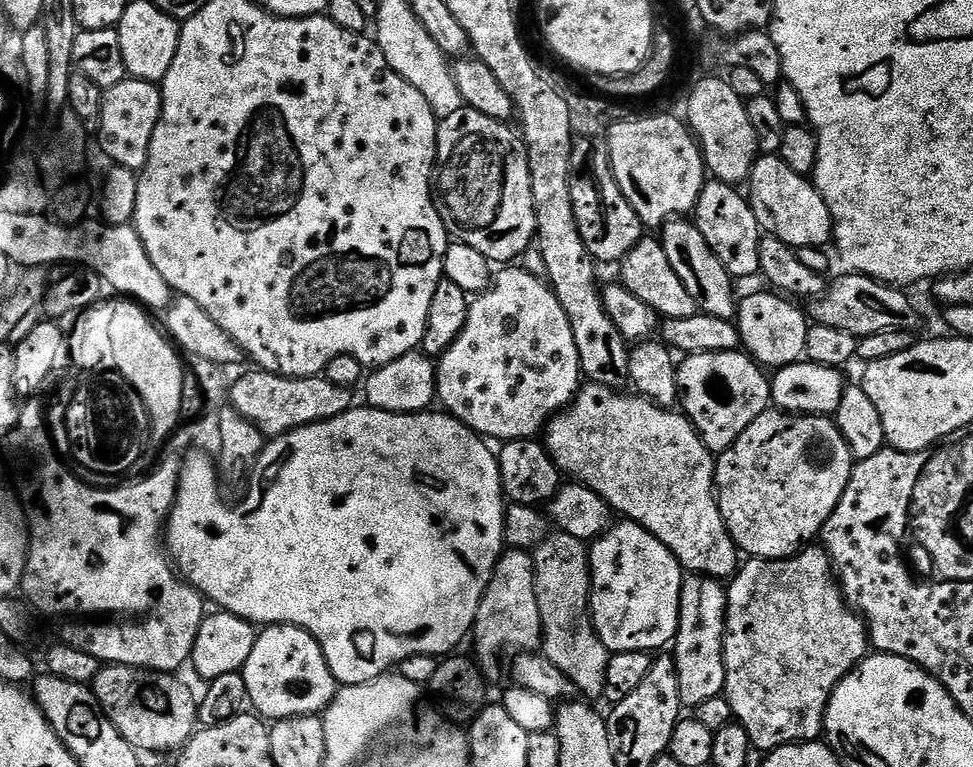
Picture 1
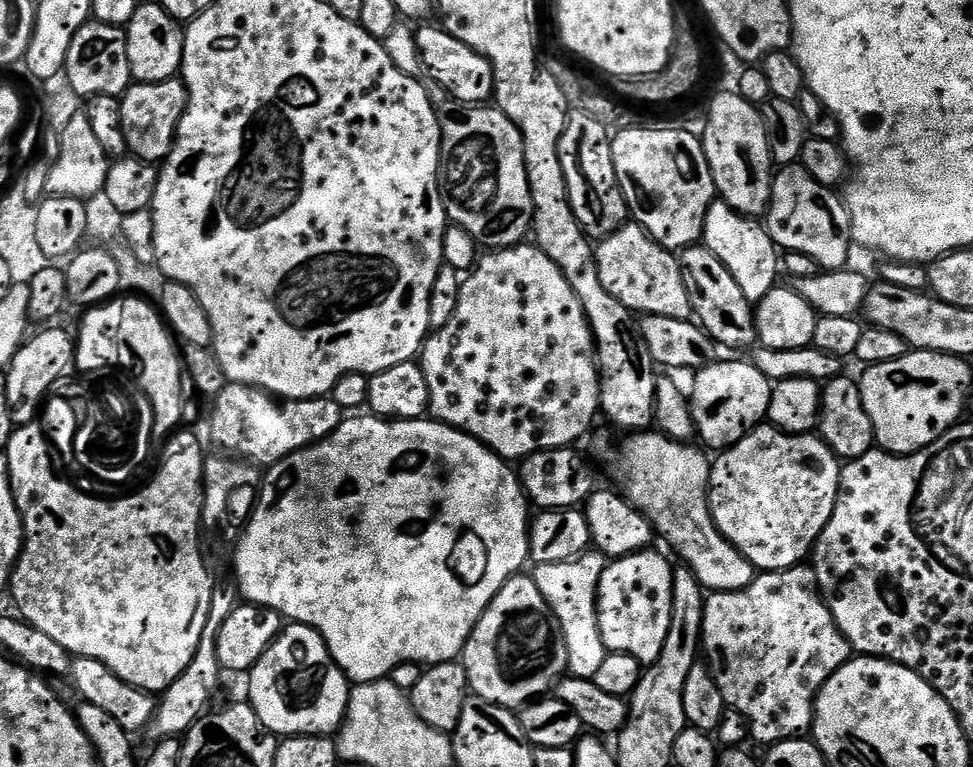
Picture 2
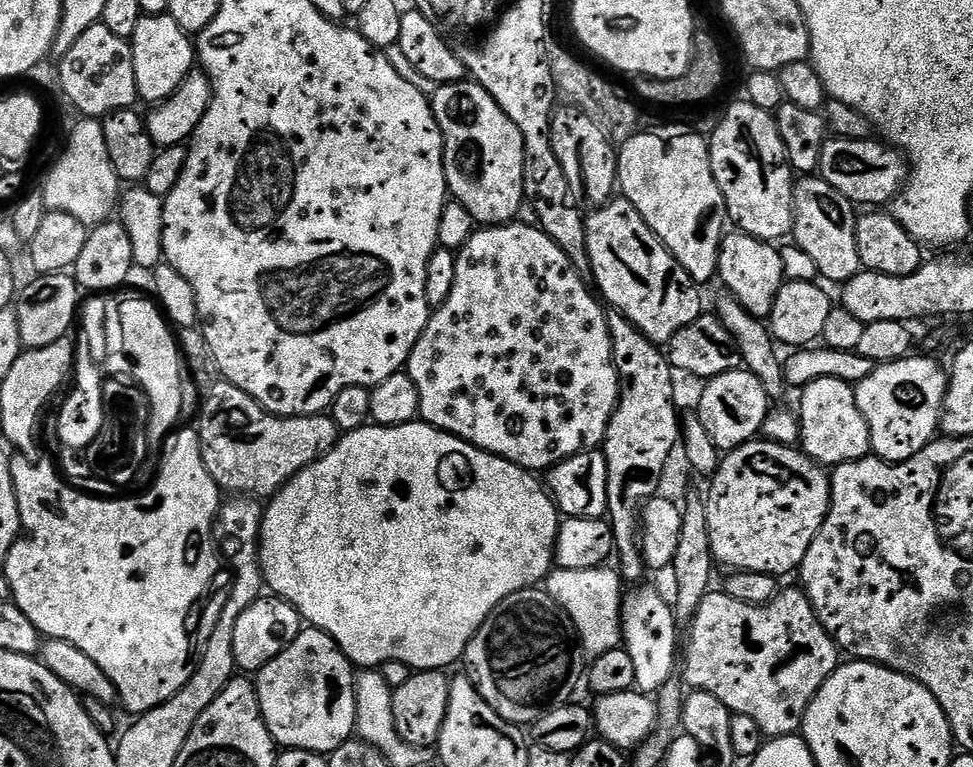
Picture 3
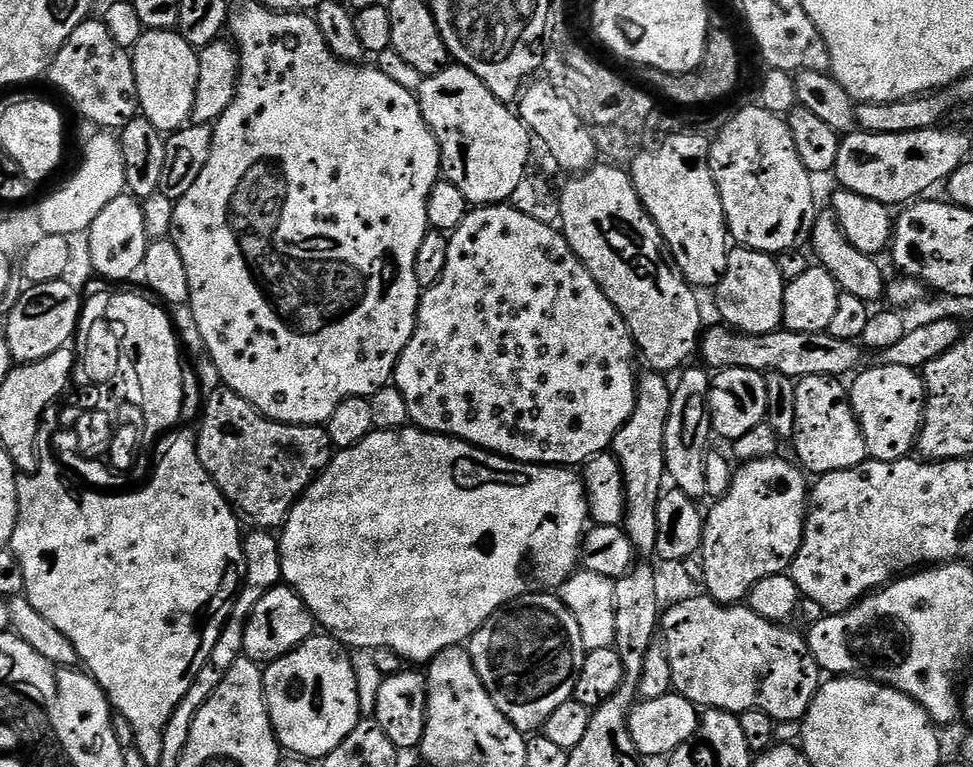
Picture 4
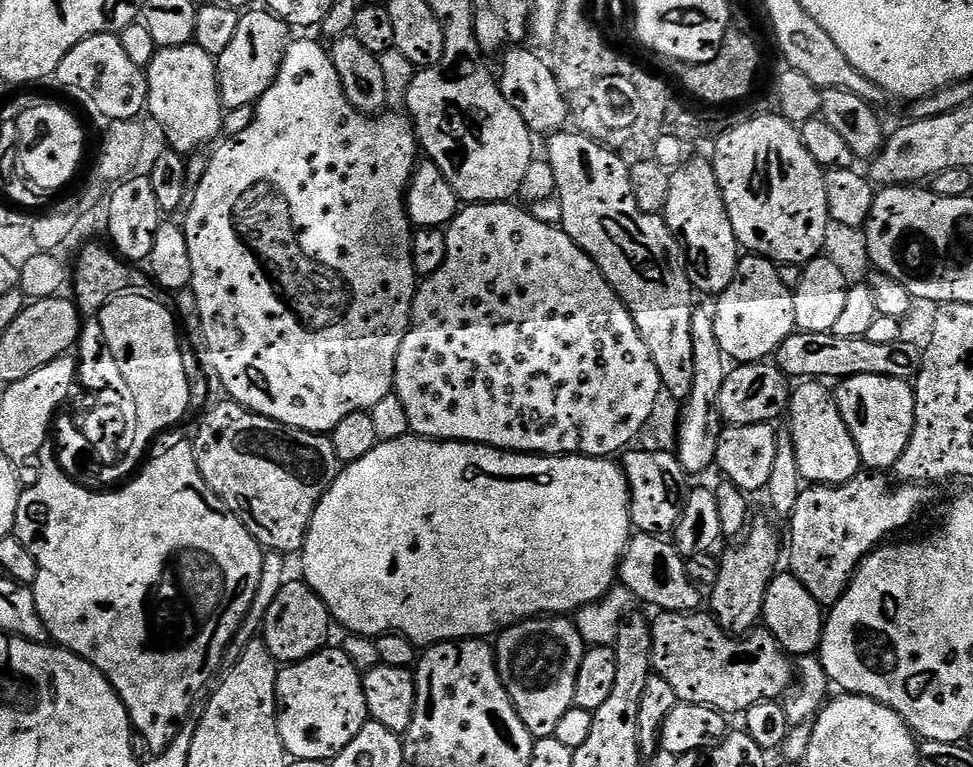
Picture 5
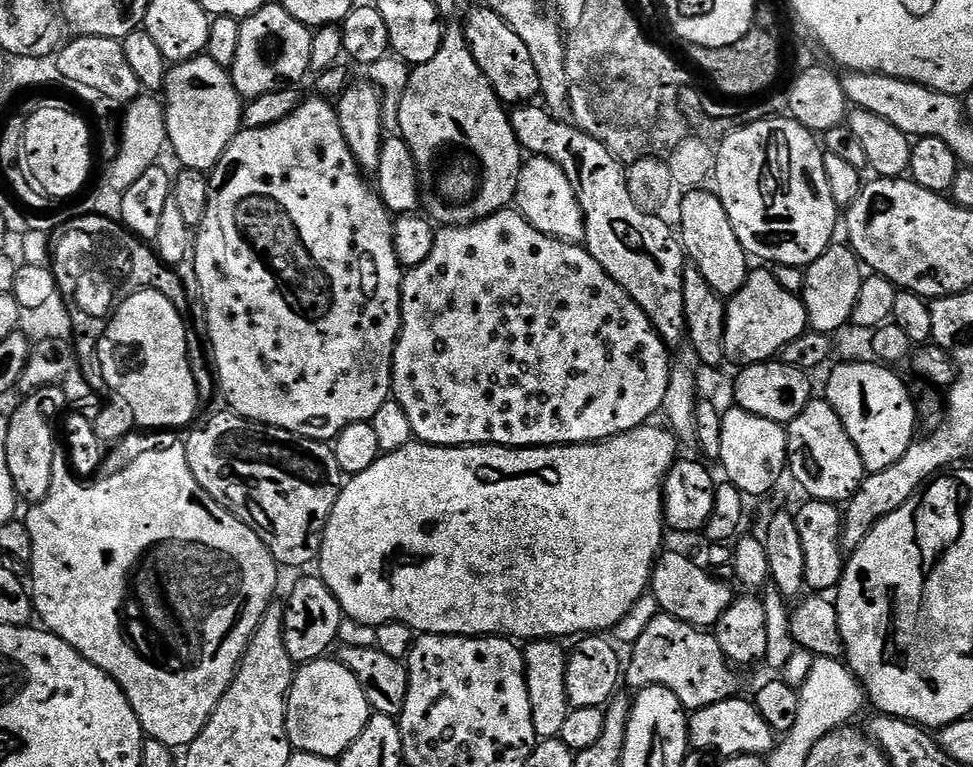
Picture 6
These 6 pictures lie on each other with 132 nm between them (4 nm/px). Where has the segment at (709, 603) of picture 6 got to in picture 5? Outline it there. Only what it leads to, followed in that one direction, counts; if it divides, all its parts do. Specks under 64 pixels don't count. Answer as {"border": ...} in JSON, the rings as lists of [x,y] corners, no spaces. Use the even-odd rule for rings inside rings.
{"border":[[[642,532],[628,541],[628,551],[618,569],[618,580],[623,587],[629,588],[637,601],[645,600],[660,612],[695,612],[701,607],[700,592],[688,577],[684,564],[687,564],[685,557],[671,539]]]}

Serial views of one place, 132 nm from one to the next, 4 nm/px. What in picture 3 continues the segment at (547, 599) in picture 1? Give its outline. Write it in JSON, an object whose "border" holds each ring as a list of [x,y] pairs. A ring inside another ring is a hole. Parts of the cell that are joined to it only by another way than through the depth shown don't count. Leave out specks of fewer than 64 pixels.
{"border":[[[605,566],[603,568],[587,568],[586,570],[566,570],[556,568],[548,573],[546,591],[552,595],[554,602],[574,622],[576,634],[580,637],[580,647],[584,649],[584,655],[595,658],[606,654],[606,650],[614,650],[621,647],[622,633],[620,630],[620,605],[622,603],[622,577],[615,567]]]}

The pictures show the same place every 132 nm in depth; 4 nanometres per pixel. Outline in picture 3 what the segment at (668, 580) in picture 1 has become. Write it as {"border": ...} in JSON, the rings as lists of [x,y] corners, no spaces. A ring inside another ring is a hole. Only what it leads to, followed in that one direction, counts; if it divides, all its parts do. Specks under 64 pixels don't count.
{"border":[[[644,588],[641,592],[632,592],[623,597],[620,605],[620,630],[622,633],[622,646],[634,661],[635,691],[645,694],[658,694],[668,680],[673,679],[678,668],[678,644],[676,648],[676,631],[678,625],[676,614],[671,603],[664,601],[664,596],[656,588]]]}

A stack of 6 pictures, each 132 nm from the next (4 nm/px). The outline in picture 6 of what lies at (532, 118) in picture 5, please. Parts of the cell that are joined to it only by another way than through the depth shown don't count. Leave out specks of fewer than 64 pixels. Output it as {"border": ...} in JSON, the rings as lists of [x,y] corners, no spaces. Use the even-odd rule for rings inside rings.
{"border":[[[473,7],[462,21],[464,37],[470,46],[470,54],[474,54],[474,62],[478,62],[478,70],[486,74],[490,86],[497,98],[508,106],[519,106],[537,99],[540,91],[538,70],[534,70],[534,62],[530,59],[530,50],[526,50],[526,42],[510,30],[510,26],[490,7]]]}

